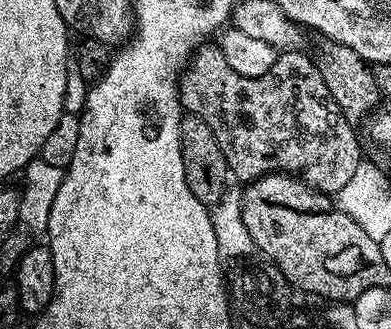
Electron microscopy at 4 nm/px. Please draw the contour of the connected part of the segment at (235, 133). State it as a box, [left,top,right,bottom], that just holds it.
[178,42,363,194]

